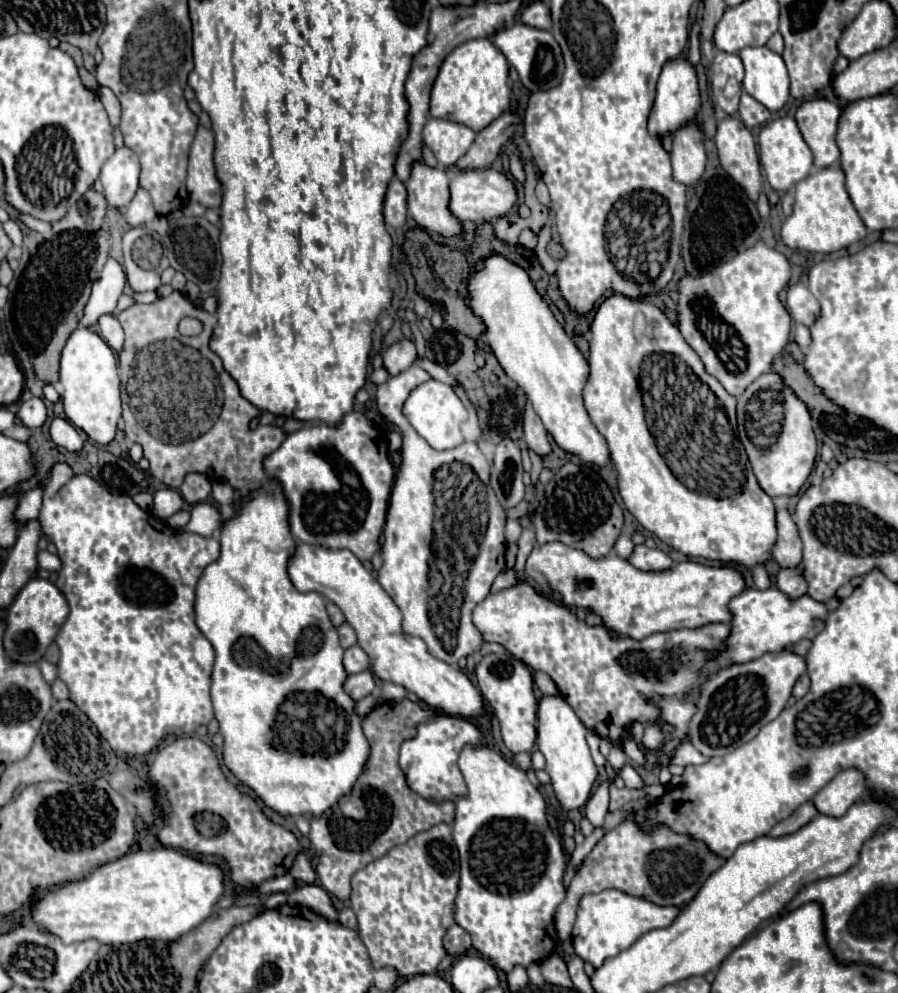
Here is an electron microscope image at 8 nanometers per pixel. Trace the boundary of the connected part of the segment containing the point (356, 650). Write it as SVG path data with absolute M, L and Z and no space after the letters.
M351 646L349 650L345 650L343 666L345 666L347 674L357 674L357 672L369 670L371 668L371 660L365 654L365 650L361 650L361 646Z

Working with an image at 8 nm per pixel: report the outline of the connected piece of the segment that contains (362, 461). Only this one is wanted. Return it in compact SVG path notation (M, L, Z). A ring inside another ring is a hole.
M349 412L337 428L303 426L301 430L289 434L275 452L263 458L263 470L269 480L279 480L281 484L283 496L289 504L289 528L293 538L327 548L347 548L361 562L371 560L373 554L381 552L379 540L395 482L395 468L387 456L387 440L383 440L383 434L363 412Z

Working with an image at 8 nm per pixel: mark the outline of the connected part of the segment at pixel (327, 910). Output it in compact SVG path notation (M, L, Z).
M303 884L301 888L289 892L289 904L307 906L323 918L337 920L337 910L333 908L329 894L325 890L321 890L321 886L317 886L317 884Z

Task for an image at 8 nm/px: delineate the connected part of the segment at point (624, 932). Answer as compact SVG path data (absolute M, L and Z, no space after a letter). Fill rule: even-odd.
M603 890L599 894L585 894L579 900L577 922L573 926L575 954L581 960L593 964L595 968L601 968L607 958L613 958L619 952L627 950L643 934L657 928L669 928L673 920L679 916L679 912L681 910L677 906L657 906L649 900L621 894L619 890Z

